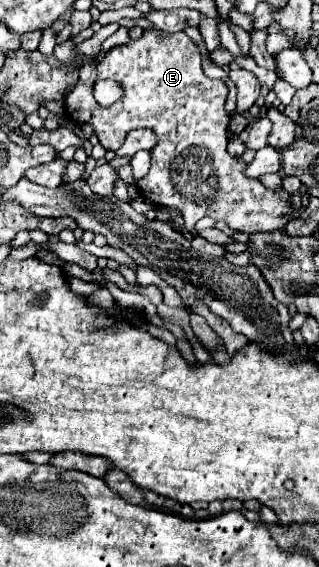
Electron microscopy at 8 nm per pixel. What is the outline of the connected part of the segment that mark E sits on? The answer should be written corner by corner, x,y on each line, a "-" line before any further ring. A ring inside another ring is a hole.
144,29
142,37
136,41
130,41
122,47
114,47
108,51
96,67
82,67
78,85
66,95
66,115
76,125
92,125
94,135
98,137
100,145
106,151
116,151
122,147
124,137
128,131
134,129
152,129
156,135
156,145
150,149
150,173
138,183
138,189
142,197
164,205
164,207
178,207
186,229
194,229
196,221
202,217
212,217
214,221
224,221
232,231
242,233
254,233
254,231
276,231
284,229
288,221
294,217
294,207
290,203
292,195
284,189
272,191
264,187
258,179
246,179
244,167
238,157
232,157
226,153
228,145
228,123
230,117
224,111
226,103
226,85
224,81
208,79
202,73
200,65
200,49
188,39
184,31
180,33
164,33
158,29
-
98,79
116,79
124,87
124,97
114,103
112,107
100,107
92,95
94,83

